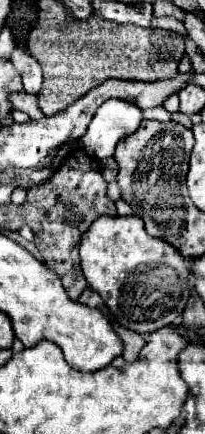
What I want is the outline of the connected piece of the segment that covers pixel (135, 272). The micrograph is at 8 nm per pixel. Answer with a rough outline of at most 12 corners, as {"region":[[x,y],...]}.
{"region":[[139,216],[79,238],[89,286],[129,330],[181,316],[189,268]]}

